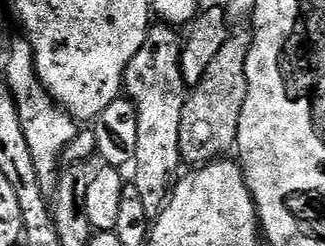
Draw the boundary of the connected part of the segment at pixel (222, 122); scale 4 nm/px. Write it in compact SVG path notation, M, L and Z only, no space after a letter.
M232 33L227 39L225 48L217 52L213 64L201 76L199 82L194 83L187 100L187 111L183 114L183 149L182 157L191 164L206 164L222 159L226 150L234 151L239 140L239 117L243 114L247 100L247 57L251 51L252 35Z

